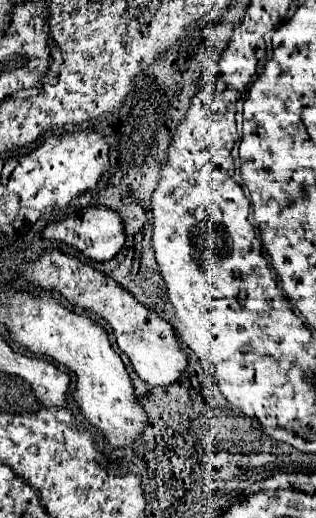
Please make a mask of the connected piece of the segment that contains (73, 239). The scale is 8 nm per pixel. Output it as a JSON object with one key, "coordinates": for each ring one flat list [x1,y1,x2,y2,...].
{"coordinates":[[98,206,98,208,88,208,78,216,70,216,66,220,48,224,42,232,42,238,52,240,56,244,58,242,68,244,68,246,76,248,78,252,82,252,86,258,94,260,94,262,108,262,116,256,116,252,124,244,124,228,122,228,122,220,116,212,112,212,104,206]]}

